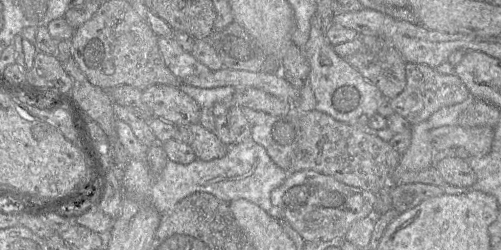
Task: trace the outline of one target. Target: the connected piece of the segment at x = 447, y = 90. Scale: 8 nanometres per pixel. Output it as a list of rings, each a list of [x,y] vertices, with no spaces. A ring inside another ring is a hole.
[[[406,63],[405,87],[394,98],[389,100],[393,111],[404,117],[411,125],[427,121],[438,109],[464,101],[469,95],[469,90],[454,74],[441,74],[435,68],[425,64]]]

